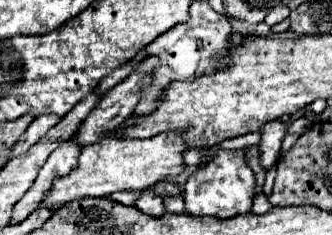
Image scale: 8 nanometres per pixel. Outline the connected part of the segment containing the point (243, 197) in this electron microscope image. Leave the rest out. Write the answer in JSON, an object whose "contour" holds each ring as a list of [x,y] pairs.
{"contour":[[[220,150],[202,170],[192,174],[184,186],[186,212],[192,216],[216,216],[232,218],[252,210],[252,198],[256,194],[256,178],[252,168],[246,164],[244,150]]]}

